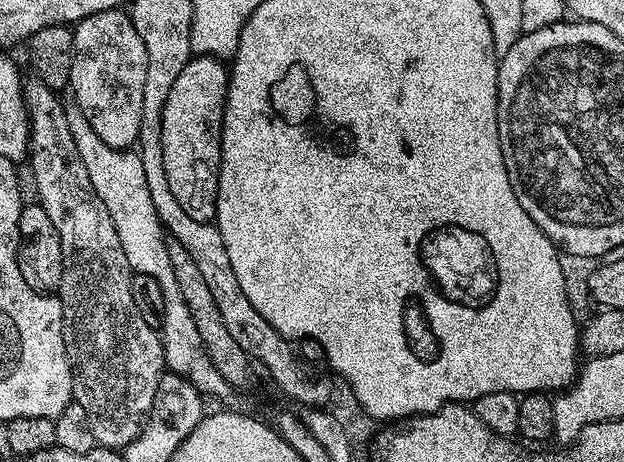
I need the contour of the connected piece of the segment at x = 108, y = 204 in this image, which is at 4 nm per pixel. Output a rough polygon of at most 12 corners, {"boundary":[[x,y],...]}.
{"boundary":[[77,104],[68,128],[124,260],[164,296],[167,367],[203,395],[224,376],[196,332],[168,235],[133,149],[114,150]]}

